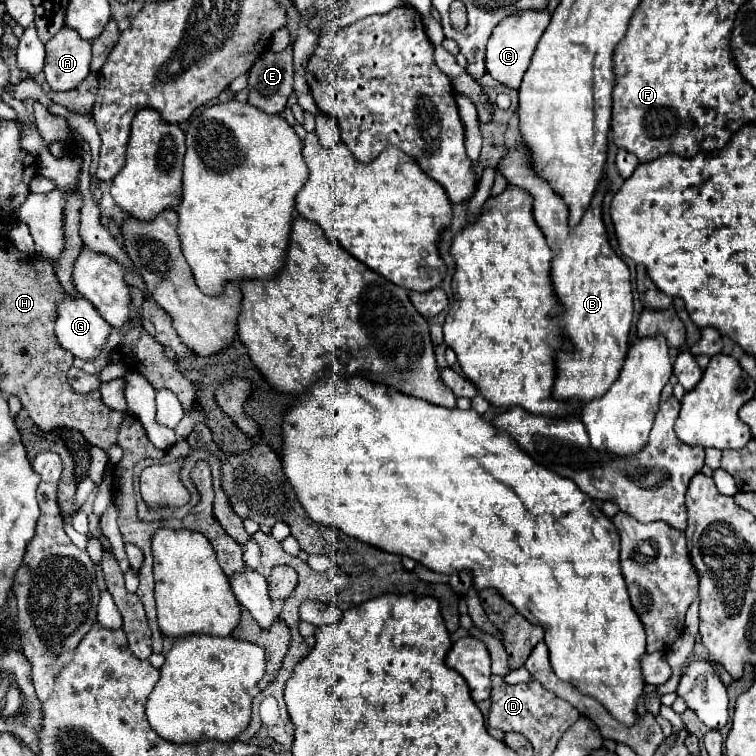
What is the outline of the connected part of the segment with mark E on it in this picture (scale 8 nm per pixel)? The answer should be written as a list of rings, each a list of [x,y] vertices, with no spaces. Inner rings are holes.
[[[287,48],[283,52],[267,50],[249,70],[249,104],[267,112],[267,114],[279,114],[289,100],[289,94],[293,92],[293,50]]]

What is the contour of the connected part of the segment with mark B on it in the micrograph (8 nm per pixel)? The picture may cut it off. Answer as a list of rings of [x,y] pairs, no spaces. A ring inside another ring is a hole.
[[[519,140],[513,150],[505,152],[499,160],[499,172],[507,178],[507,184],[529,190],[533,198],[533,218],[555,254],[551,260],[551,276],[555,294],[563,304],[559,320],[575,350],[557,354],[557,380],[553,394],[559,400],[587,404],[607,392],[617,380],[629,346],[629,328],[633,318],[629,268],[611,248],[601,214],[603,196],[609,190],[609,178],[601,180],[581,222],[571,228],[569,206],[561,196],[557,196],[557,192],[553,192],[551,184],[543,180],[543,176],[533,172],[533,166],[529,164],[529,148],[525,148],[523,140]]]

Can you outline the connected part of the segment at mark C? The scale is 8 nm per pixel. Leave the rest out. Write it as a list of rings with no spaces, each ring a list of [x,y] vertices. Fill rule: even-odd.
[[[515,12],[513,16],[507,16],[505,20],[501,20],[491,36],[489,36],[489,42],[487,42],[487,58],[485,58],[485,64],[487,64],[487,72],[499,82],[499,84],[505,84],[507,88],[513,88],[517,90],[521,86],[521,80],[523,80],[523,74],[527,72],[529,68],[529,62],[531,62],[531,56],[537,48],[537,42],[541,40],[545,28],[549,26],[549,14],[547,12]]]

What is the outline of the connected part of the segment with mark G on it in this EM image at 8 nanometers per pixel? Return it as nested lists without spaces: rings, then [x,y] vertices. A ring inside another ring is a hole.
[[[65,294],[65,300],[59,304],[55,332],[65,350],[89,362],[105,348],[111,326],[85,298]]]

